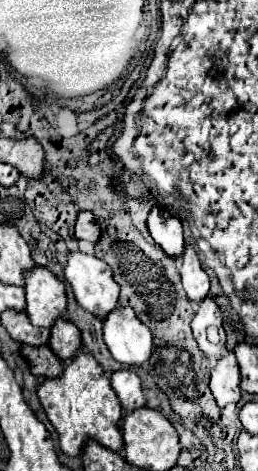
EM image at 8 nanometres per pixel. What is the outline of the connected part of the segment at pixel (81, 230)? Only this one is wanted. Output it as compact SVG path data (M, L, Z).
M81 211L81 213L77 215L77 223L75 223L75 237L77 237L77 239L87 239L87 241L91 241L91 243L97 243L99 235L101 235L101 229L99 229L99 225L95 223L93 213Z

